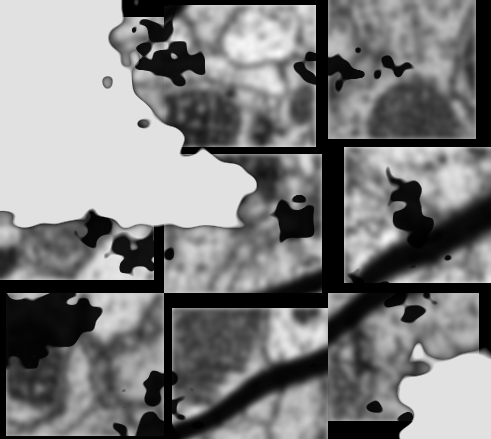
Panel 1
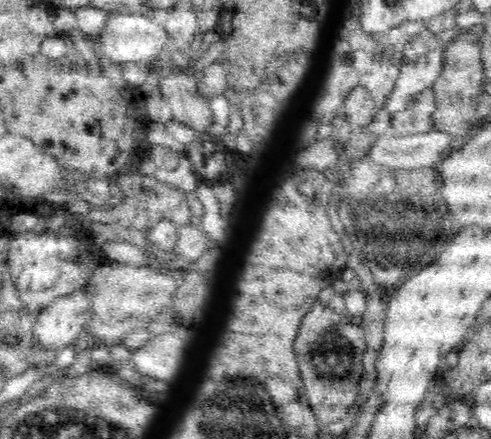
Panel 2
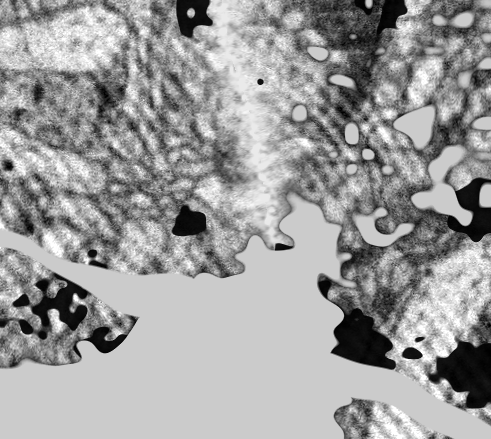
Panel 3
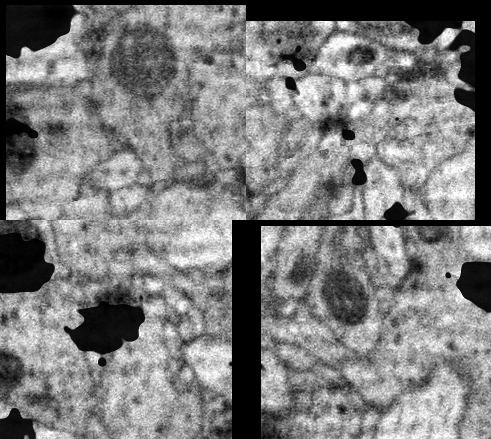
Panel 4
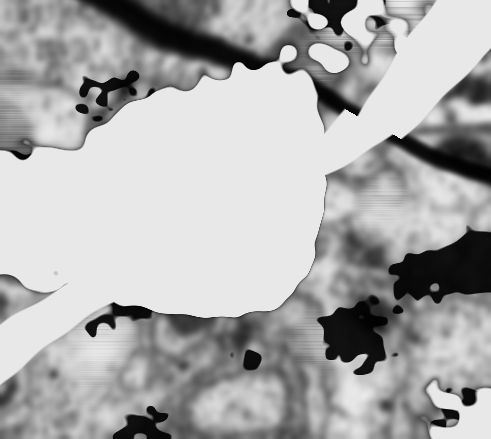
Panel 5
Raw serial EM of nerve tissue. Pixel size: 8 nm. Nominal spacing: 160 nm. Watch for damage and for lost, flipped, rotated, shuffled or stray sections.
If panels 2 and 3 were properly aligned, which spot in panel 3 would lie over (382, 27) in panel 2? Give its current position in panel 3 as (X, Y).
(420, 0)

